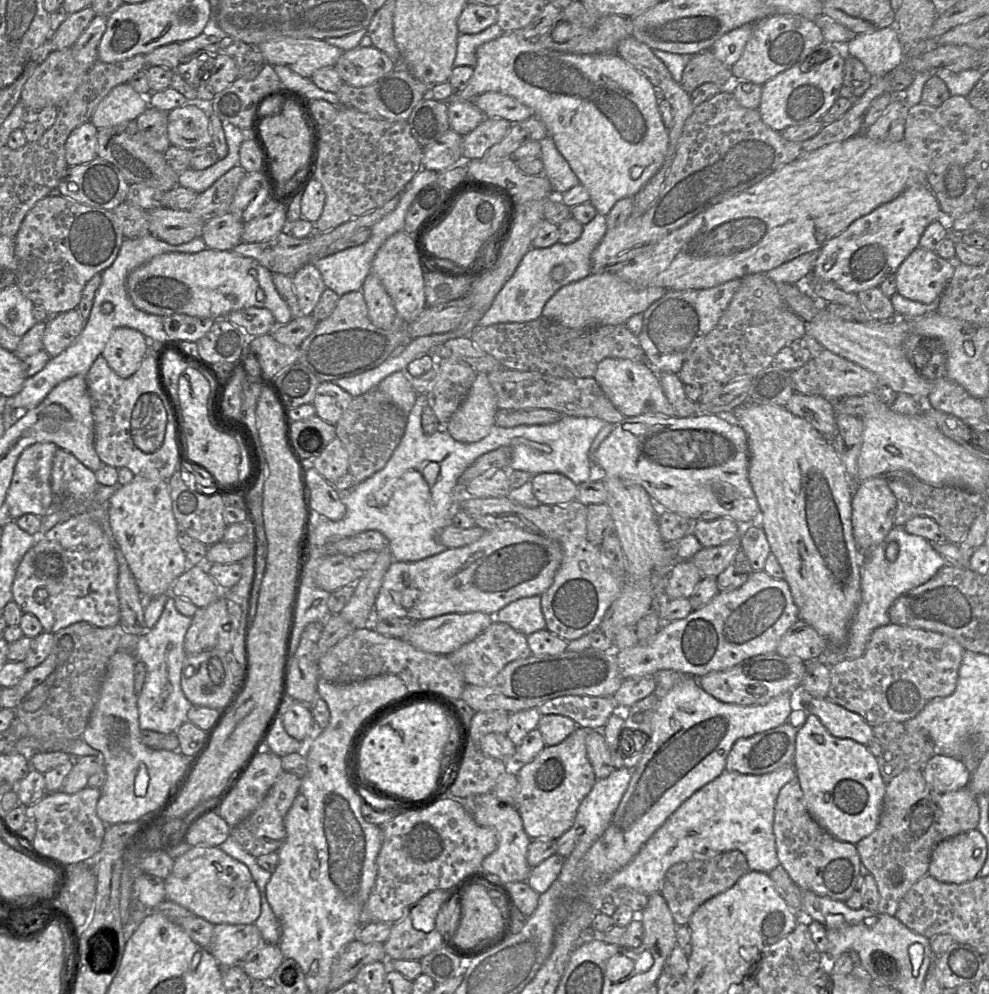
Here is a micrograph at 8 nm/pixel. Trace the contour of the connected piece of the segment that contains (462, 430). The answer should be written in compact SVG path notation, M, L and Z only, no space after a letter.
M477 373L466 399L448 421L448 433L461 443L478 442L490 433L498 410L488 374Z

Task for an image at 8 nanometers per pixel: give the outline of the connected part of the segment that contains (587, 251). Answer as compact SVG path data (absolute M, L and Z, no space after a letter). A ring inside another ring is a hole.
M597 213L596 216L583 226L581 236L570 244L555 243L548 248L531 248L523 257L512 277L506 282L503 288L495 297L491 307L479 321L477 328L487 327L498 323L524 323L538 319L542 316L542 311L548 300L563 286L581 280L592 273L591 255L595 248L602 241L606 234L606 216ZM563 265L567 269L566 276L556 281L551 276L551 271L555 266Z

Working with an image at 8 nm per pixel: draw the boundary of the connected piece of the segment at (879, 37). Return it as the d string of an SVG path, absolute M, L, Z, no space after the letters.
M895 26L856 34L841 47L847 55L859 59L875 79L898 68L904 61L904 51Z

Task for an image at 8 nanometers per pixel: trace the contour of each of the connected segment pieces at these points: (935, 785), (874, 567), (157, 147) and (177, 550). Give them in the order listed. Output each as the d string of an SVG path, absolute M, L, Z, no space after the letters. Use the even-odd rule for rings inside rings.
M935 753L923 766L926 783L936 792L945 793L967 787L970 771L958 758Z
M894 526L881 544L864 553L861 566L861 602L851 619L845 644L839 649L829 648L820 657L828 666L863 656L872 632L891 623L888 611L894 601L905 592L929 581L947 564L927 539L907 533L903 526ZM890 542L897 542L899 545L899 553L894 562L888 562L885 557Z
M148 106L136 118L136 123L148 145L157 152L164 153L171 143L168 138L168 112Z
M135 476L109 498L108 517L114 538L141 594L150 599L169 592L189 563L177 540L177 522L172 510L168 481Z

